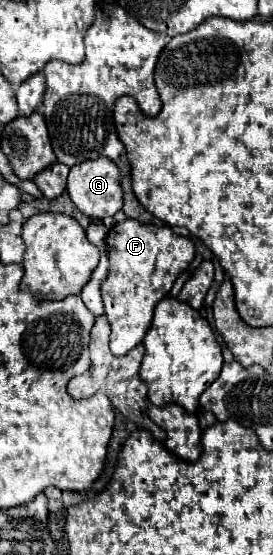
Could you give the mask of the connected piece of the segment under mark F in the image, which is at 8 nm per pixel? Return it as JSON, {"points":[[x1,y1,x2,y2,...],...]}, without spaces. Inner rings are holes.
{"points":[[130,218,108,230,106,250,110,258,110,276,102,284,102,300,112,330,110,350,114,356,126,356,142,342,150,328,156,304,166,298,176,278,190,266,196,252,190,238,174,234,168,226,140,224]]}

